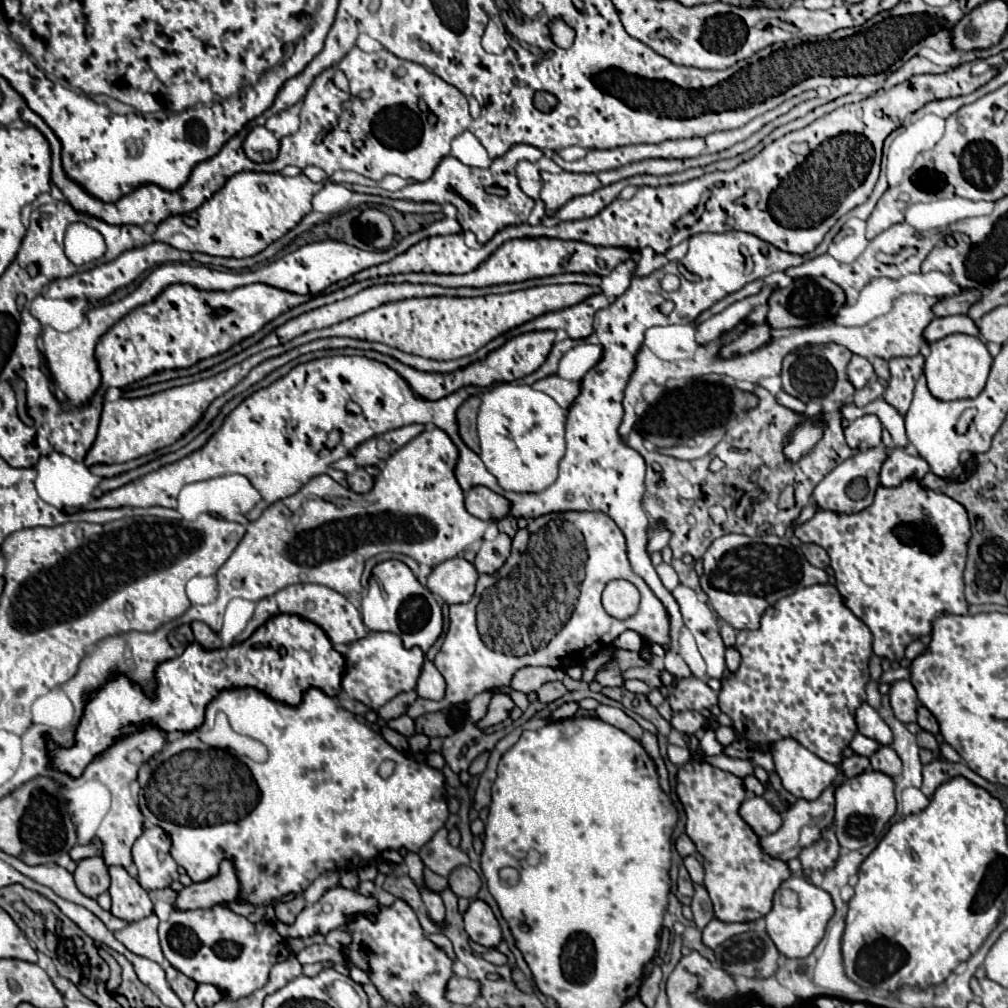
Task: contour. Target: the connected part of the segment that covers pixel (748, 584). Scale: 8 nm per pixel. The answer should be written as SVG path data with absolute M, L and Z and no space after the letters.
M731 533L715 539L703 555L703 575L699 583L717 615L741 631L759 627L763 611L781 597L815 583L827 583L827 573L813 567L803 551L793 547L787 537L747 537Z

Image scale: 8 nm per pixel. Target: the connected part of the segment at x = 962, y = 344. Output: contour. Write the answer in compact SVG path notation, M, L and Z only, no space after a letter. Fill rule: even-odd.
M965 333L947 335L935 343L931 343L931 355L925 359L925 377L927 387L933 397L941 401L951 399L967 399L977 397L987 381L993 357L989 355L985 343L979 337L971 337Z

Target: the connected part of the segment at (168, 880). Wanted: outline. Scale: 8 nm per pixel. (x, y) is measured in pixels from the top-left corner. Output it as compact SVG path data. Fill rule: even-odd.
M149 827L133 845L133 861L139 869L137 881L143 889L163 889L179 879L177 863L169 855L171 839L161 827ZM159 851L165 853L165 861L159 859Z

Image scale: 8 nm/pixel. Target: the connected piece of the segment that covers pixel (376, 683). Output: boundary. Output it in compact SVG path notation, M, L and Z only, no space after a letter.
M369 633L355 643L349 643L345 655L345 673L341 677L341 689L351 697L377 711L383 703L391 701L403 691L415 689L425 655L419 647L405 649L395 633Z

